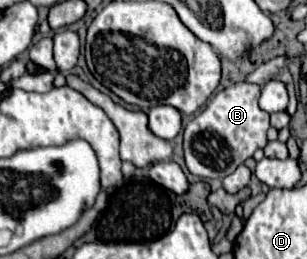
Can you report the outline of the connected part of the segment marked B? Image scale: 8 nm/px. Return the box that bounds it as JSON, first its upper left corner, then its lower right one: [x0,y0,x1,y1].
[184,83,270,179]

